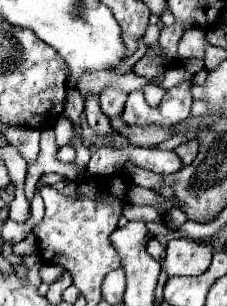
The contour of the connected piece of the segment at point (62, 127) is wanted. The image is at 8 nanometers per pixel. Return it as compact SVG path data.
M59 119L57 125L55 125L55 133L57 133L57 145L63 147L67 145L71 133L73 133L73 127L71 127L71 121L69 119Z

